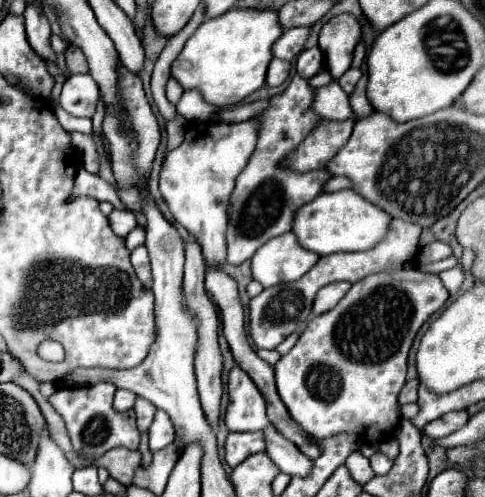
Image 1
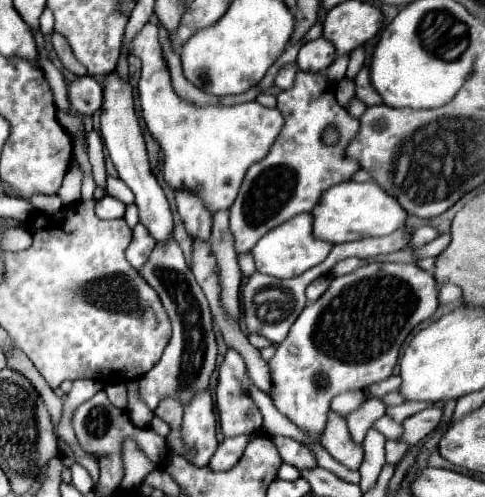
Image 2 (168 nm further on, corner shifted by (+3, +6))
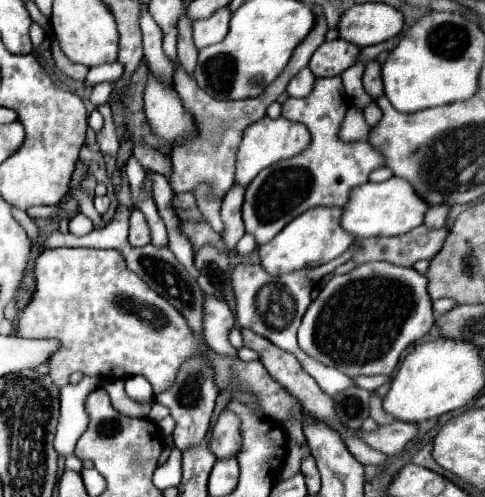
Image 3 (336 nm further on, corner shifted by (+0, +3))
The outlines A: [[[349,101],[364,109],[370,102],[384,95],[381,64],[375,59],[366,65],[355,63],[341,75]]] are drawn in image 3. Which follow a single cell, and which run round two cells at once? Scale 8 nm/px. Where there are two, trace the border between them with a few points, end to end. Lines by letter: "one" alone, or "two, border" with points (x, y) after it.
A: two, border (365, 65), (361, 77), (363, 90), (373, 100)

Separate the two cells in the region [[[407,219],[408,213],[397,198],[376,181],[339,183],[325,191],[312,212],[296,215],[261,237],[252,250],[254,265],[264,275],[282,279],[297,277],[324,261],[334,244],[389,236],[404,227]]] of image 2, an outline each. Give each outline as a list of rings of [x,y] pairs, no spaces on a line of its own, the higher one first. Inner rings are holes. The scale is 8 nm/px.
[[[349,180],[325,191],[317,206],[312,209],[313,233],[322,241],[333,244],[357,241],[367,237],[389,236],[406,224],[408,213],[396,197],[382,189],[376,181]]]
[[[305,212],[268,231],[252,250],[256,271],[272,277],[290,279],[324,261],[334,244],[317,238],[313,233],[313,223],[312,212]]]

